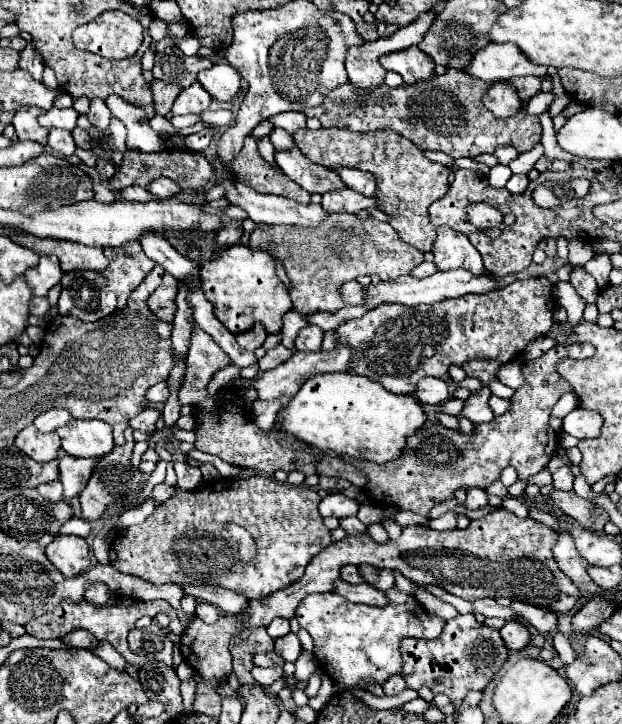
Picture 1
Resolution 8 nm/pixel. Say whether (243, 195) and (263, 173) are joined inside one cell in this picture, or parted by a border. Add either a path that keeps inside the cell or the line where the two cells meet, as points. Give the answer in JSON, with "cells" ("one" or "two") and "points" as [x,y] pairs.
{"cells":"two","points":[[232,178],[250,186],[250,188],[253,188],[260,194],[285,196],[304,204],[311,202]]}

